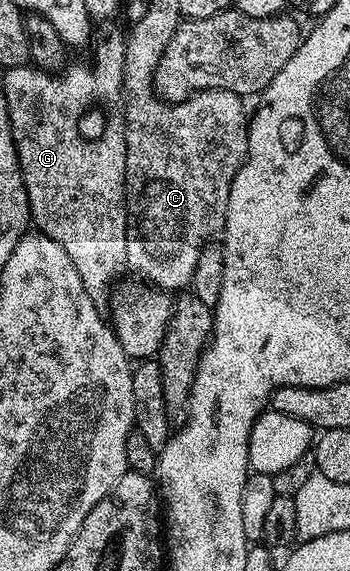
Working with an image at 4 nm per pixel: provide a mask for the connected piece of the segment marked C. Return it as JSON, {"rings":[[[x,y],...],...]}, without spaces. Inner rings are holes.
{"rings":[[[134,56],[124,60],[122,73],[122,101],[126,116],[126,264],[143,283],[156,286],[163,292],[182,292],[193,283],[196,272],[196,260],[200,260],[200,252],[211,240],[217,239],[226,229],[226,213],[228,212],[228,192],[232,192],[232,180],[238,169],[246,160],[246,132],[248,129],[248,110],[243,95],[227,90],[201,90],[182,102],[163,102],[154,93],[153,85],[138,86],[138,62]]]}

